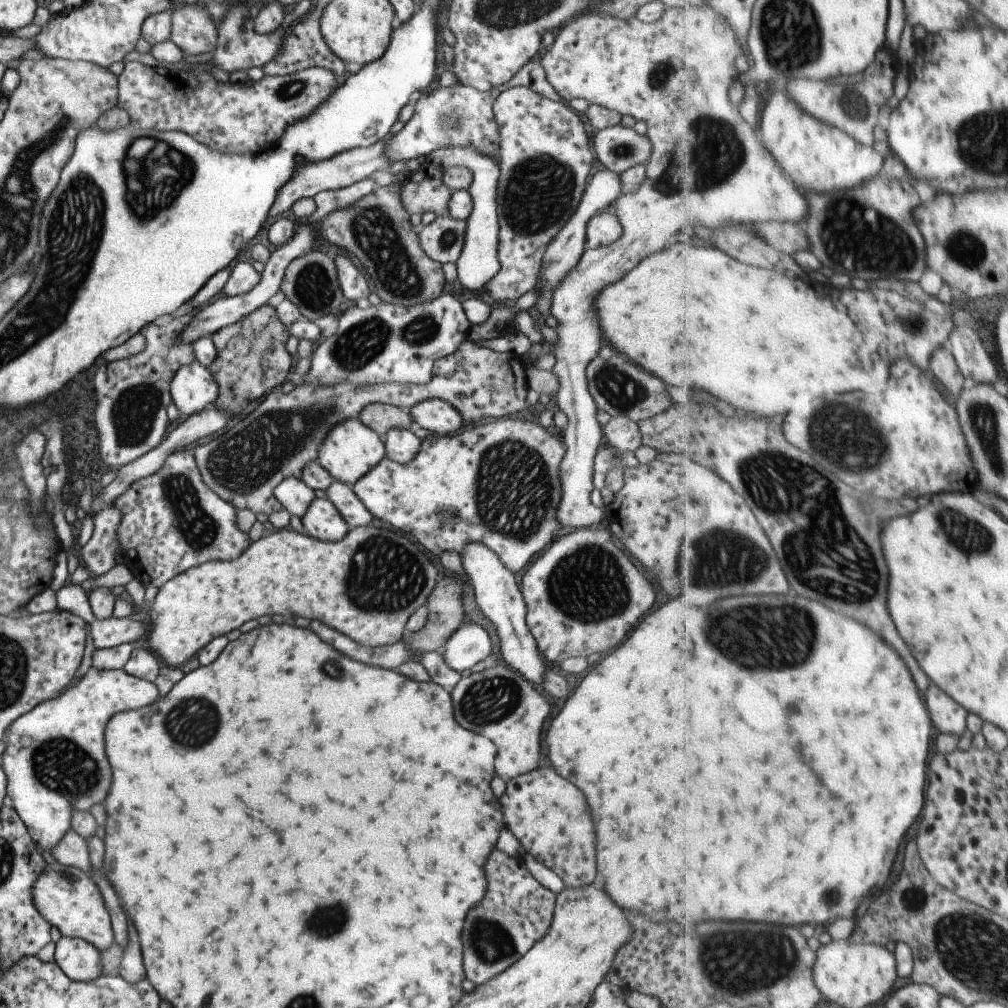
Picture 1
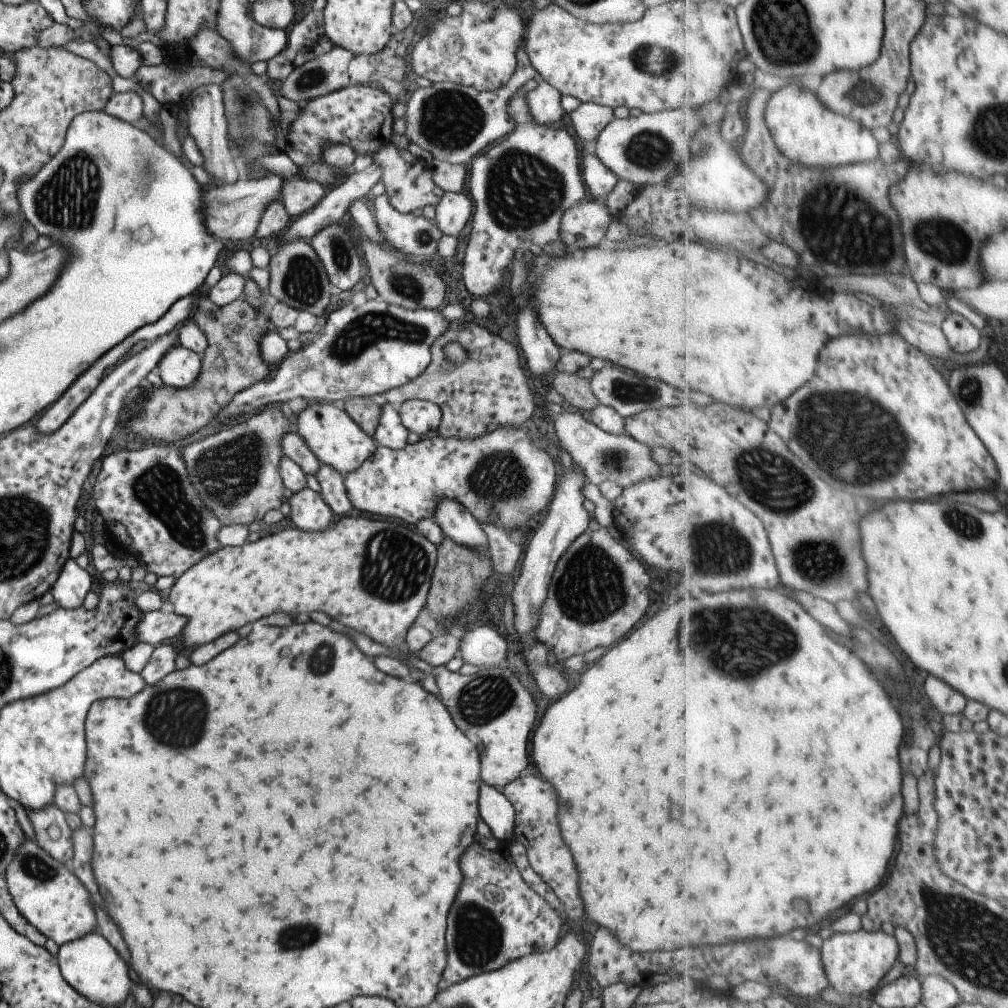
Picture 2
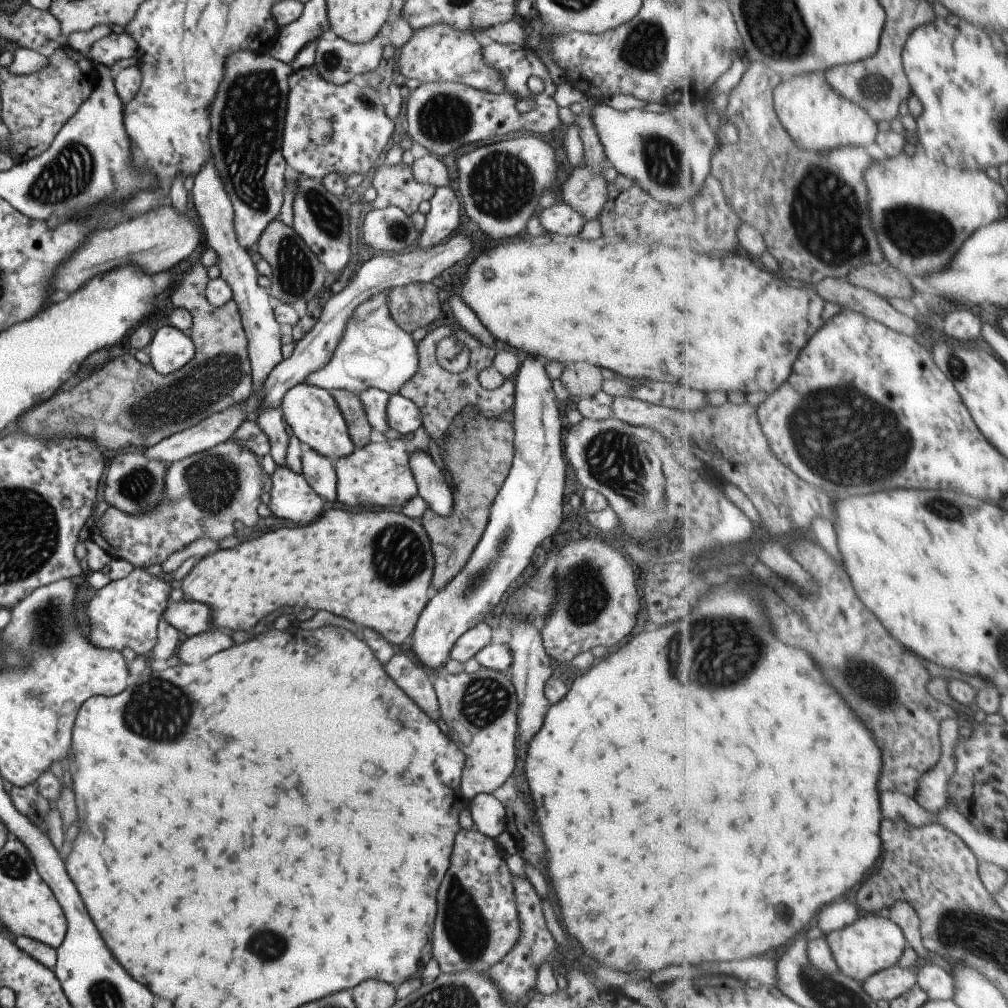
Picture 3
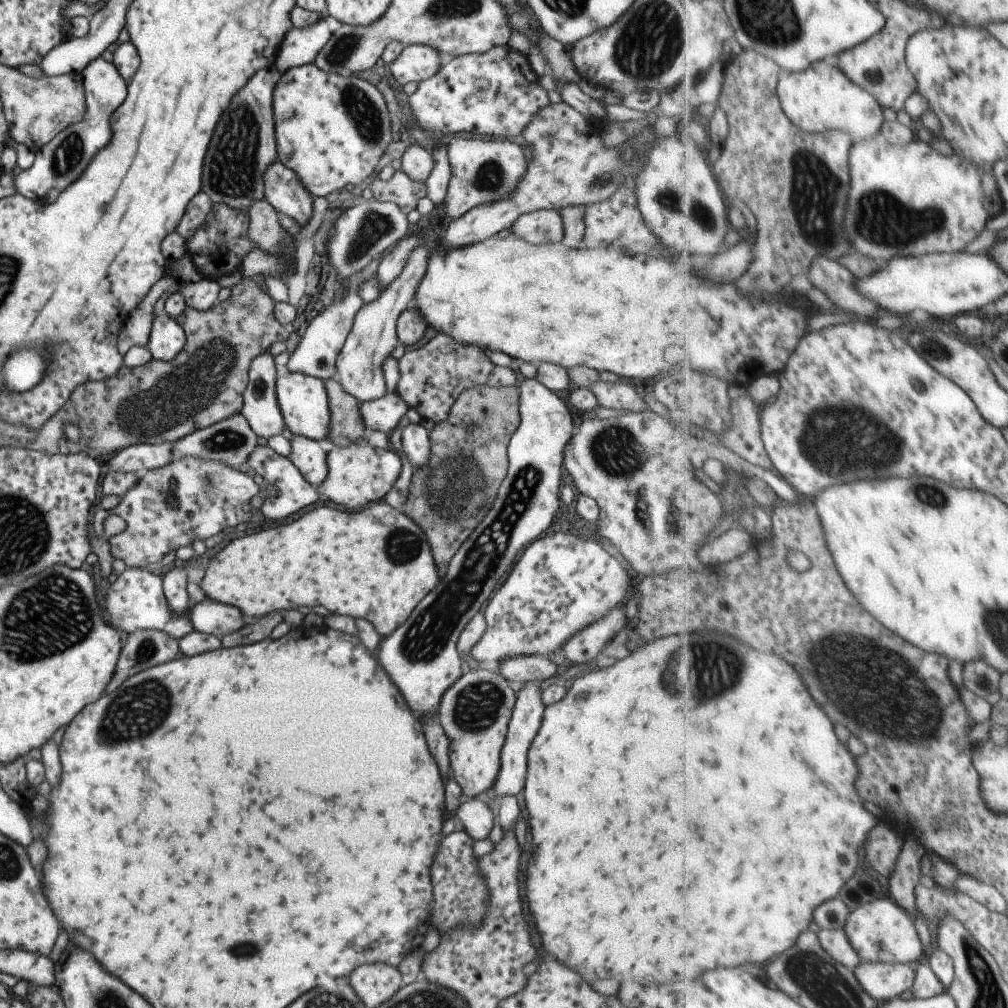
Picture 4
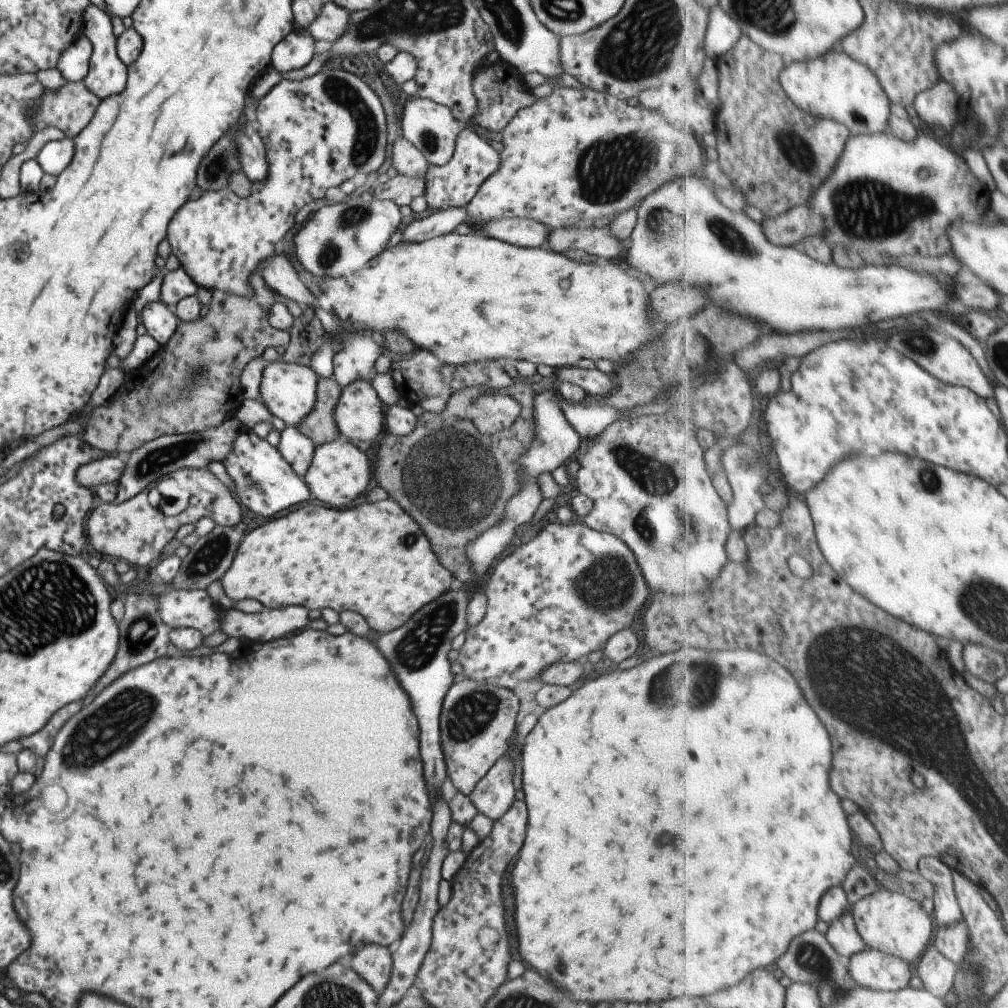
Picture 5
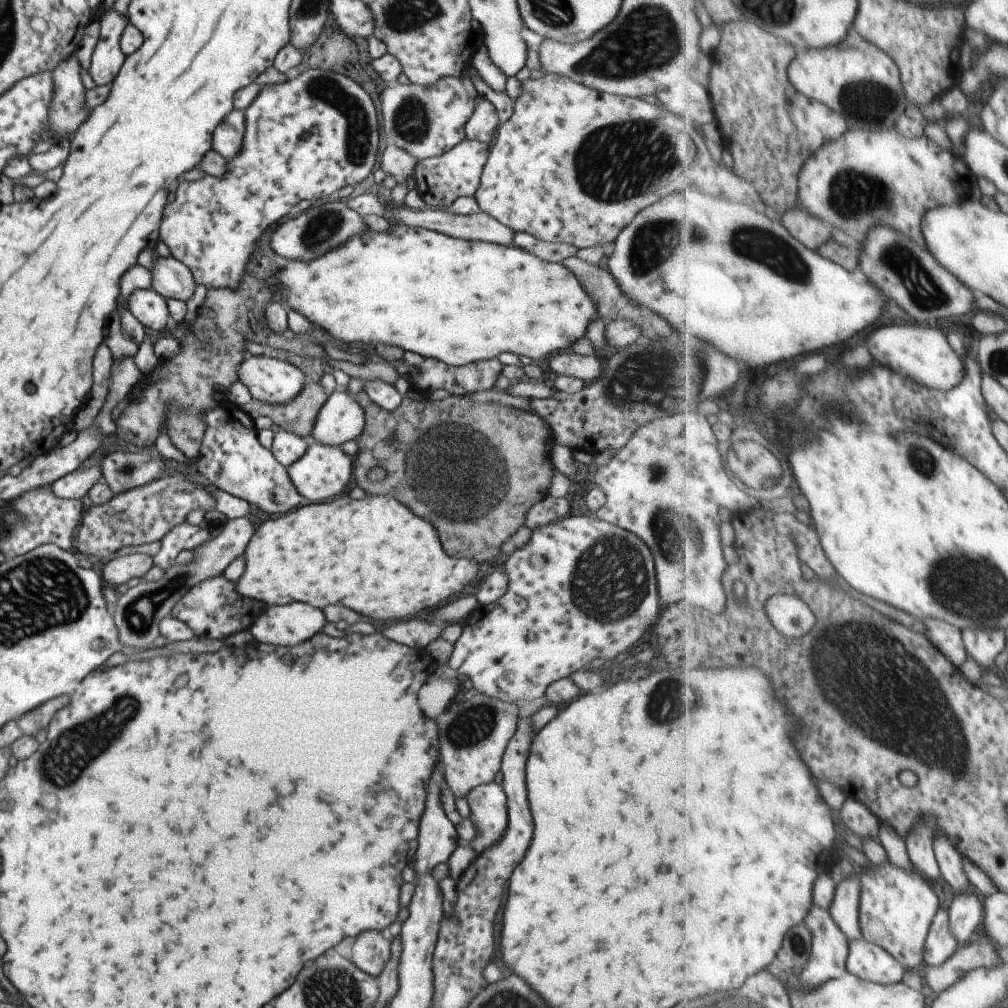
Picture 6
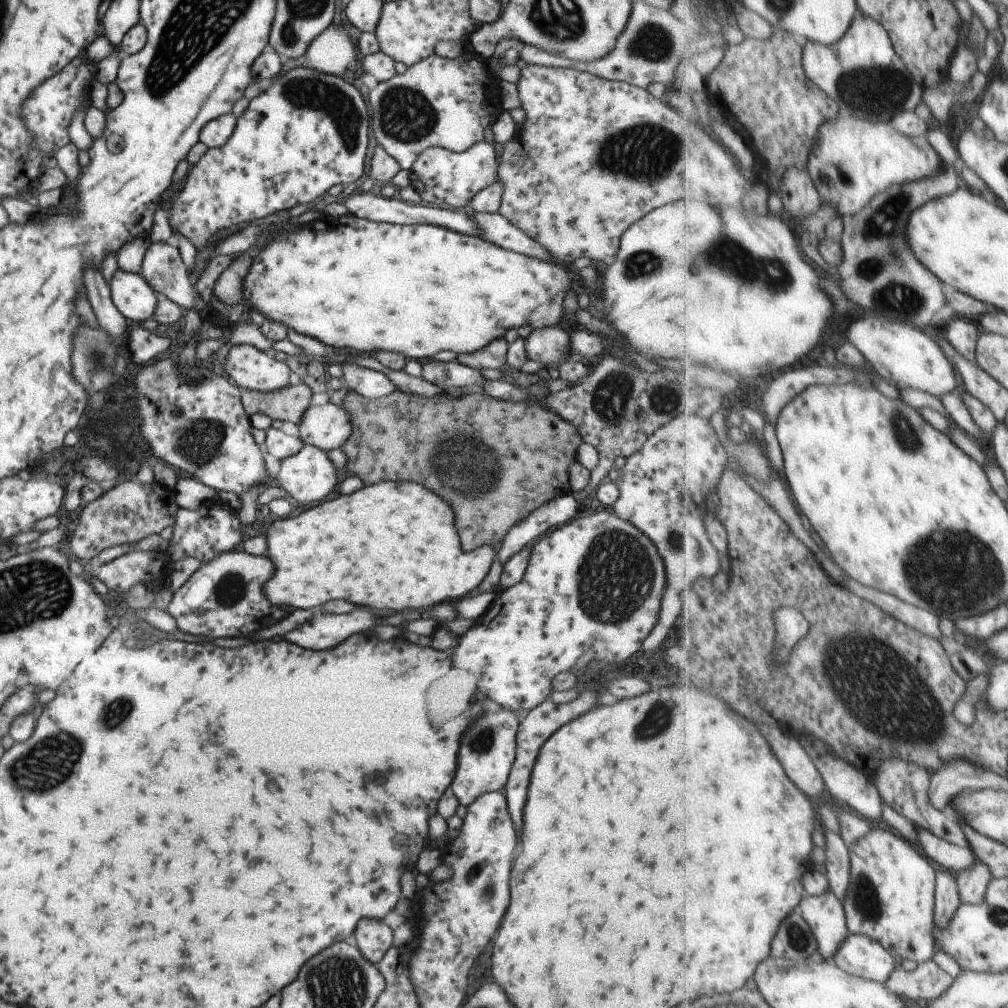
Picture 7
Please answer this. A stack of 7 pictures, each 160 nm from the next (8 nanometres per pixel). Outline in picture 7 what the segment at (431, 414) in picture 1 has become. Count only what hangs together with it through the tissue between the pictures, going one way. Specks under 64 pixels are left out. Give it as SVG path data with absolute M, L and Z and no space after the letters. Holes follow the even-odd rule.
M329 402L309 405L297 424L304 444L329 452L341 448L352 432L350 416L341 406Z

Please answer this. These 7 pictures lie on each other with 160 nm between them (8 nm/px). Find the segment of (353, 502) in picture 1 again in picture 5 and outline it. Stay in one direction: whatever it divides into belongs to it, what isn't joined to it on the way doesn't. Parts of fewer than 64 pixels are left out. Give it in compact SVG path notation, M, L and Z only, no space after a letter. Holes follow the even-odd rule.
M287 424L280 432L279 442L275 448L290 464L291 470L301 477L309 466L315 443L303 436L295 427Z

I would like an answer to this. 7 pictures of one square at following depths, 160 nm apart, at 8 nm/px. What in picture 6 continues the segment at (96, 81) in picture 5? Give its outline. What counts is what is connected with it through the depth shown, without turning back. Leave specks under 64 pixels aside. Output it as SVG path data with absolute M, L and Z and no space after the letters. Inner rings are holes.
M114 9L102 11L99 19L98 40L93 48L90 59L89 76L96 86L109 85L125 62L125 55L121 52L119 39L128 15L123 16Z

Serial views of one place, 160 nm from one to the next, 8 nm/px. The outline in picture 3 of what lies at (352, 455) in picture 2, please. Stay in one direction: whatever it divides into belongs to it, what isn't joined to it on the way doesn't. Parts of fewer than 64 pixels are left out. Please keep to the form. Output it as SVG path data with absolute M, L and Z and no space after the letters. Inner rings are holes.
M305 382L296 384L284 392L279 409L284 424L289 426L292 436L295 436L299 442L307 444L317 454L322 454L334 461L346 457L355 449L349 438L342 414L333 397L326 390Z

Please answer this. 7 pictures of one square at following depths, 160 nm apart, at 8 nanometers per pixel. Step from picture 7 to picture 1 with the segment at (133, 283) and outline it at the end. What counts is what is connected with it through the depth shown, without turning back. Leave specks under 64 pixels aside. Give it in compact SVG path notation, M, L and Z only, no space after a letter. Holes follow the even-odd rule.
M193 359L188 365L179 366L169 381L169 394L181 417L188 417L203 409L213 408L216 401L218 386L209 371Z

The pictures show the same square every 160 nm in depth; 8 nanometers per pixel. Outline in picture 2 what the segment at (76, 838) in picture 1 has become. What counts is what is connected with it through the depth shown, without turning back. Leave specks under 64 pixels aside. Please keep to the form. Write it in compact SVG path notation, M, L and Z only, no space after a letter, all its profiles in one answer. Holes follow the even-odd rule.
M49 803L44 809L27 809L25 814L33 828L35 844L53 860L67 864L72 857L71 830L61 810Z

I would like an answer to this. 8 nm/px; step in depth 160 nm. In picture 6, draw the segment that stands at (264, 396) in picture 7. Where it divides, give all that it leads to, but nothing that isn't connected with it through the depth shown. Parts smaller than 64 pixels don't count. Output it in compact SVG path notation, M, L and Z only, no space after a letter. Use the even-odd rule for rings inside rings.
M310 382L305 383L299 394L288 403L270 405L251 397L241 409L248 414L249 418L267 416L279 429L310 440L310 430L317 411L323 406L327 396L320 384Z

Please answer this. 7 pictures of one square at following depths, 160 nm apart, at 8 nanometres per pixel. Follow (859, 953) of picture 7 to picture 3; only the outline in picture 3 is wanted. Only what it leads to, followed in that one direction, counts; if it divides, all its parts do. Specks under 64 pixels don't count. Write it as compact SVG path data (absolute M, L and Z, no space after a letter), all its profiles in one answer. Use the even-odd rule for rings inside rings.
M895 965L891 969L874 974L864 982L864 990L867 994L879 1002L879 1000L888 1000L893 1002L902 994L909 992L911 987L918 984L918 976L911 972L909 968Z

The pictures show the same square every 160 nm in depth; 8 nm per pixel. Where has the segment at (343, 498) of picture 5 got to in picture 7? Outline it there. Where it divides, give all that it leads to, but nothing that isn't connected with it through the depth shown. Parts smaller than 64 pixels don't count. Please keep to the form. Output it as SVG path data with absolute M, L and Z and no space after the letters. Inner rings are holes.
M304 444L295 454L280 460L279 470L277 470L273 482L299 504L319 502L319 500L327 498L337 486L335 467L329 461L327 453L308 444Z

